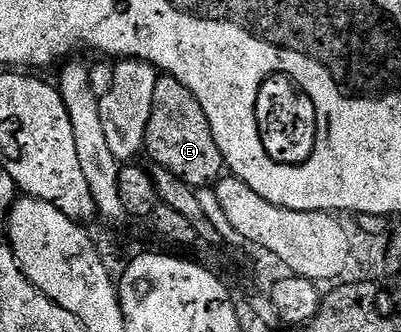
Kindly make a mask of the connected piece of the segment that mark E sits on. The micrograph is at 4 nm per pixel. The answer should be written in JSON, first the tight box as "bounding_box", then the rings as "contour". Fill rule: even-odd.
{"bounding_box":[144,74,225,190],"contour":[[[161,74],[155,82],[155,102],[151,106],[151,122],[147,122],[144,151],[147,156],[149,152],[154,165],[175,174],[194,190],[222,179],[225,159],[215,142],[215,134],[211,134],[207,114],[203,114],[203,106],[199,106],[195,94],[173,76]]]}

